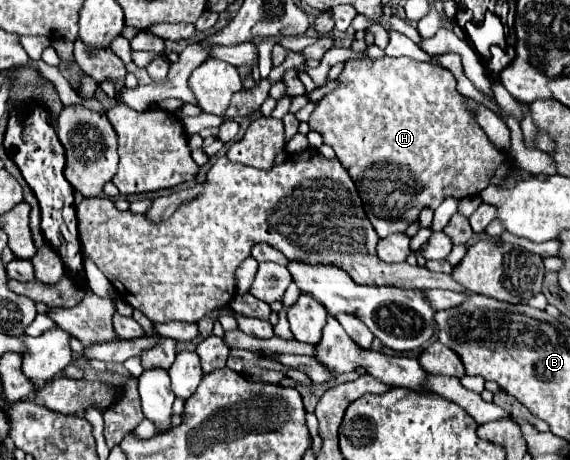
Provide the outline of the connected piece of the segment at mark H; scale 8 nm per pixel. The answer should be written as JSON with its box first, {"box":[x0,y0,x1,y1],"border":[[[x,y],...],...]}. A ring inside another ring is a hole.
{"box":[308,55,512,239],"border":[[[384,55],[376,61],[348,61],[338,79],[342,85],[318,101],[308,125],[322,135],[348,169],[364,201],[364,211],[382,239],[406,231],[424,207],[436,209],[448,195],[474,197],[488,185],[498,185],[512,171],[508,155],[488,141],[472,113],[462,105],[456,79],[448,69],[410,57]]]}

